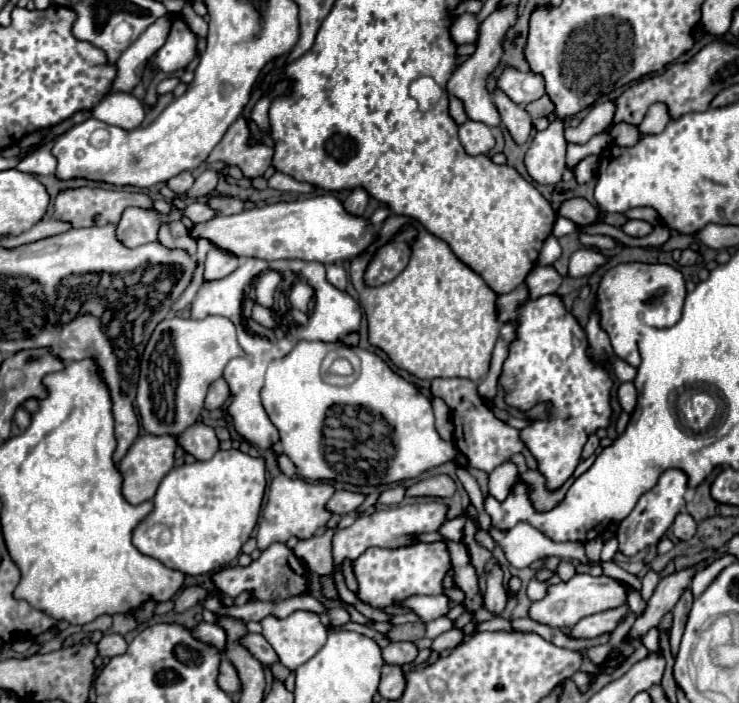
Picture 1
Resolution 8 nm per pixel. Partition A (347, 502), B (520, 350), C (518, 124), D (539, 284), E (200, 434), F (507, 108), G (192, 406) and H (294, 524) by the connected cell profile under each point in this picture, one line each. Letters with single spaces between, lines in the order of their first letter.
A
B
C F
D
E
G
H

